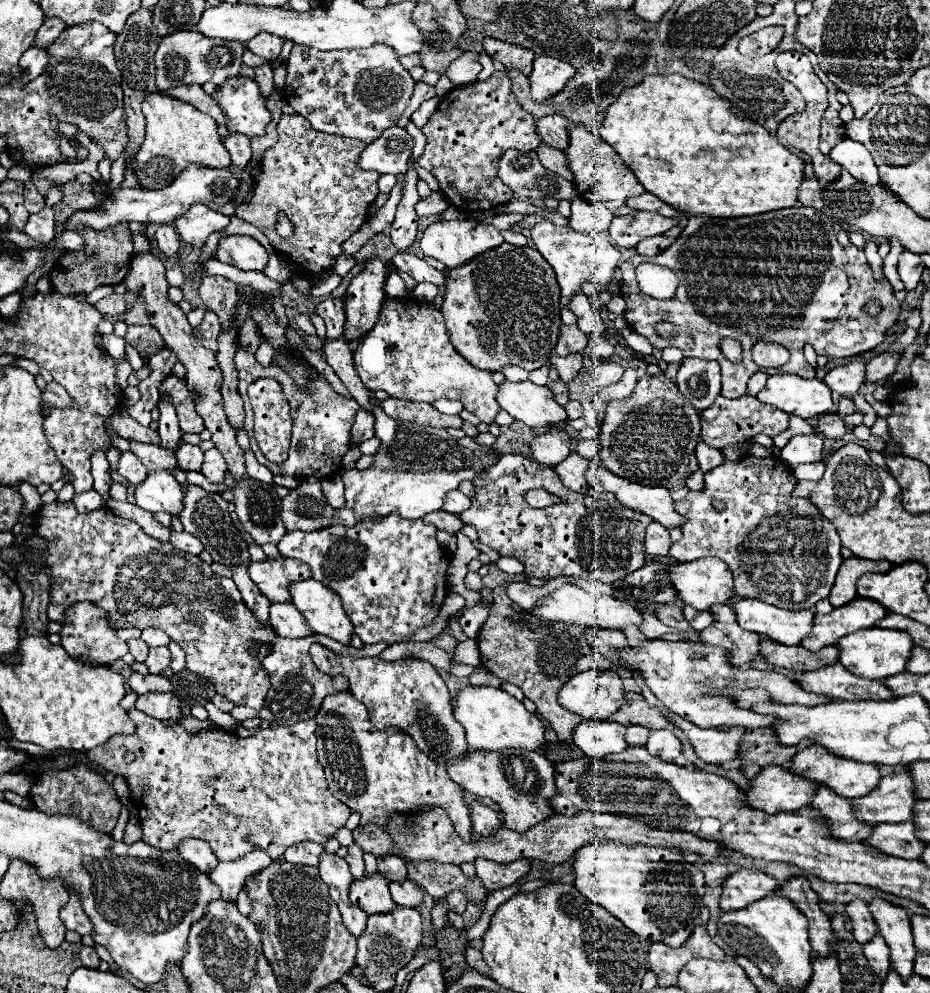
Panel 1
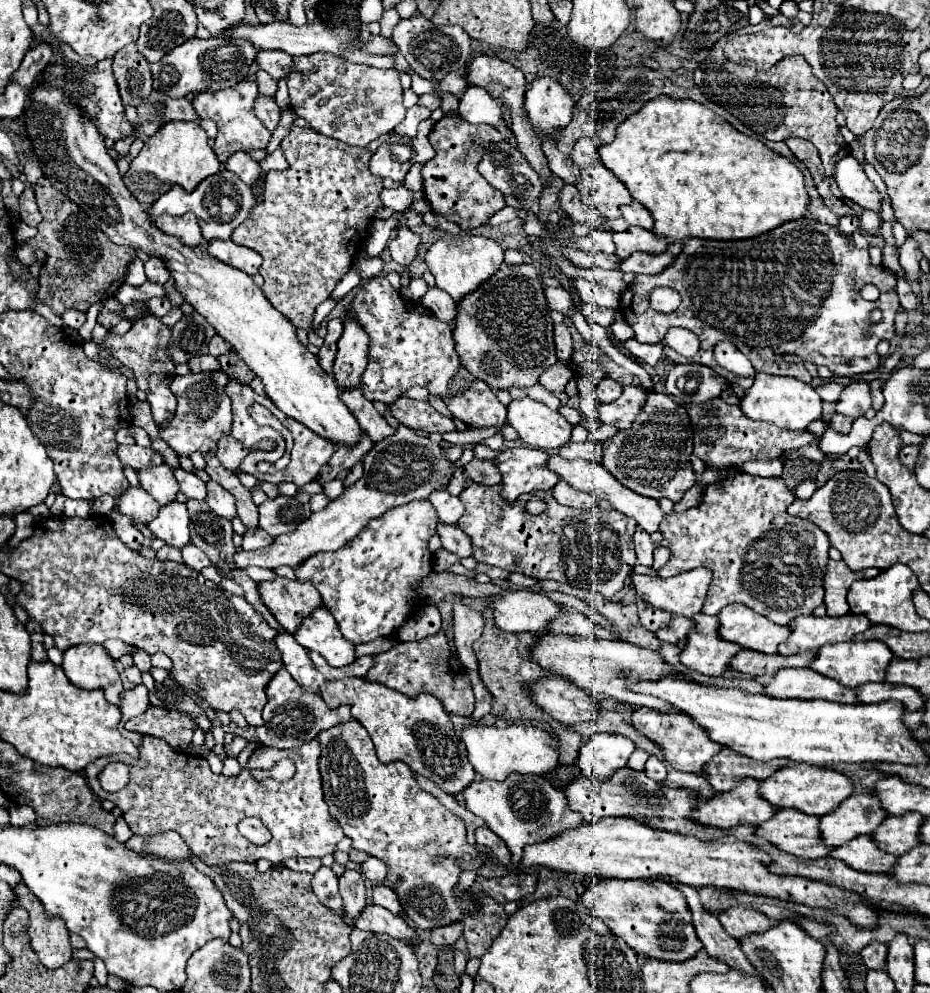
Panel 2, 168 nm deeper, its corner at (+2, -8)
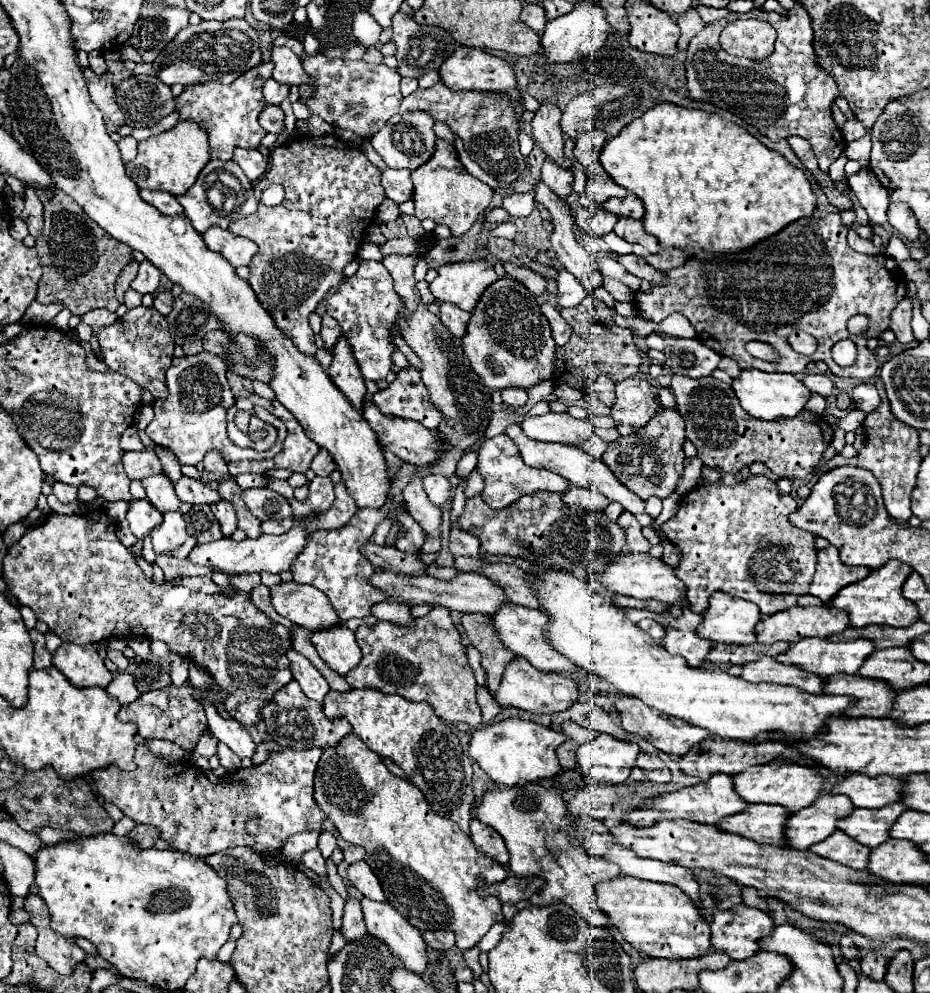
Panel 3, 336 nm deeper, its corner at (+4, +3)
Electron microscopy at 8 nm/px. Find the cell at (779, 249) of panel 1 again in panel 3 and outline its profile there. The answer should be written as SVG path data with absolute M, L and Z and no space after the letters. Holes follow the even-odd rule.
M830 213L822 219L816 217L804 217L786 229L782 233L754 245L748 251L742 253L730 253L726 257L708 257L708 253L700 253L698 257L688 259L680 269L672 269L668 273L670 283L652 287L652 293L638 291L634 297L636 311L654 323L664 321L670 313L682 313L690 325L696 329L698 341L714 349L716 353L724 357L732 357L742 369L760 369L760 371L786 371L786 373L802 373L810 361L824 361L832 375L838 377L854 377L860 381L870 381L878 371L878 361L872 351L868 351L866 341L870 337L878 337L884 329L888 329L890 313L892 309L906 297L906 281L902 281L902 271L898 263L888 257L888 271L886 271L886 257L884 255L862 255L848 247L846 243L848 227L842 223L840 213ZM854 315L866 315L868 317L868 329L860 335L848 333L848 319ZM794 329L810 331L812 337L818 341L818 349L814 355L806 357L788 345L788 335ZM840 339L852 339L858 347L858 357L854 365L840 367L832 359L832 347ZM748 341L762 341L776 349L778 361L762 361L752 357L746 351Z

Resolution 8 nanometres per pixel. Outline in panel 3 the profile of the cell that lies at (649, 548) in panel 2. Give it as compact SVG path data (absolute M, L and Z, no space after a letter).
M622 511L622 515L618 517L618 525L626 531L626 545L632 553L650 551L650 543L644 539L640 523L636 519L632 519L632 515L628 511Z

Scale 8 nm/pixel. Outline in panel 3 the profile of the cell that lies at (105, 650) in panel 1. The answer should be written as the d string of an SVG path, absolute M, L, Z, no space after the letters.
M62 643L52 653L52 665L74 685L74 687L106 687L112 681L112 673L106 669L102 657L94 645Z

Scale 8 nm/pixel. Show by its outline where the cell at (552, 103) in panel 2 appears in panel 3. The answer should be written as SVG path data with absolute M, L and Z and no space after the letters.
M540 105L532 119L532 139L558 167L572 171L572 161L564 155L564 139L560 129L562 111L554 105Z

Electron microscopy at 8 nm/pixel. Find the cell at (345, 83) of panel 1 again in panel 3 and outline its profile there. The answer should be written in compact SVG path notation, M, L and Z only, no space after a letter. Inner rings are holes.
M322 53L302 55L302 63L306 73L310 75L310 83L300 87L300 101L326 123L370 139L392 115L398 113L402 93L400 75L396 73L396 69L390 69L386 65L370 65L364 61L328 59ZM314 81L318 81L316 93L312 93Z

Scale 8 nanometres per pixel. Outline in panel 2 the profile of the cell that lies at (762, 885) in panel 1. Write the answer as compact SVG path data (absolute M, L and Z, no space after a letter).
M734 906L720 912L718 920L726 928L726 932L736 940L748 936L750 932L764 932L764 928L770 928L772 924L772 920L766 914L744 906Z

